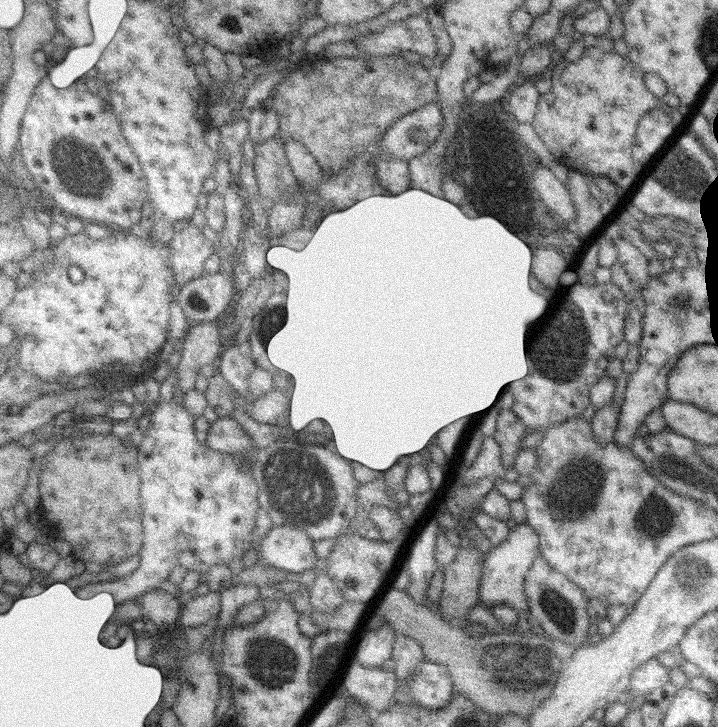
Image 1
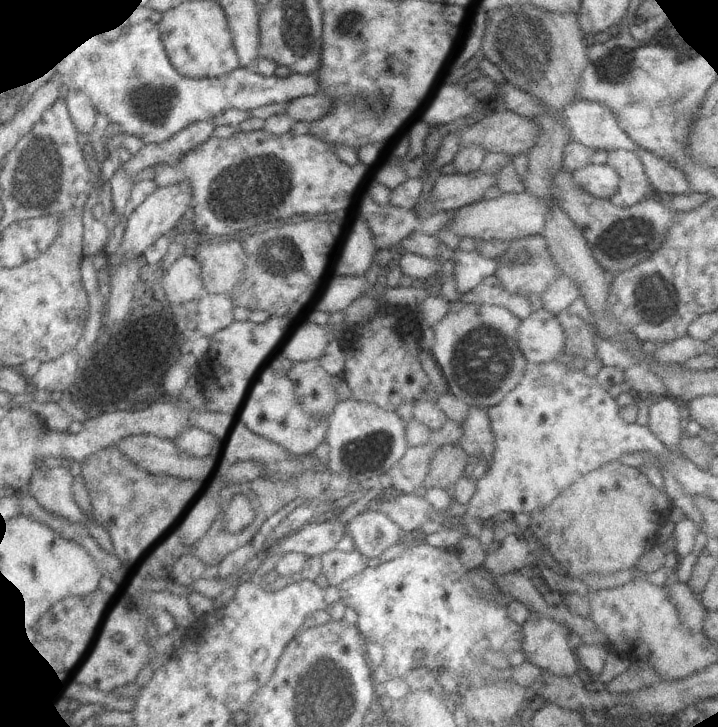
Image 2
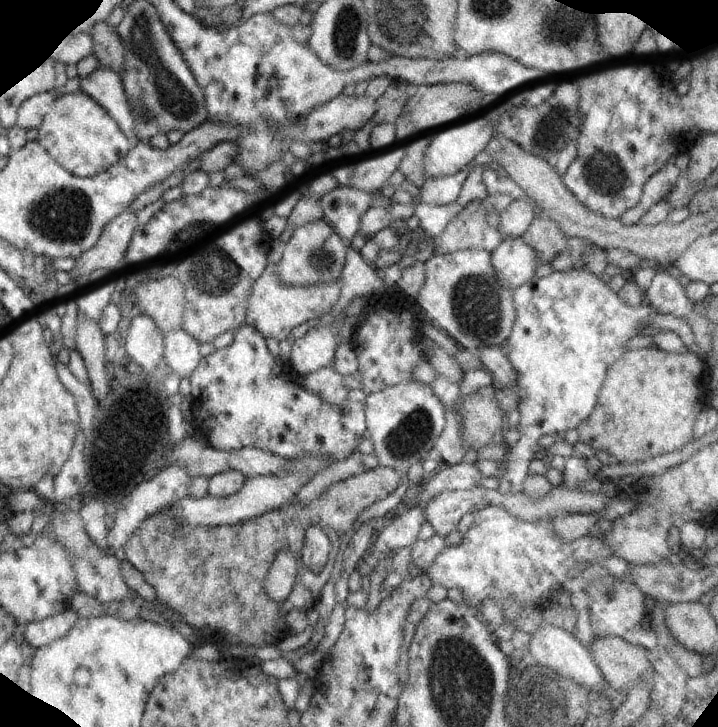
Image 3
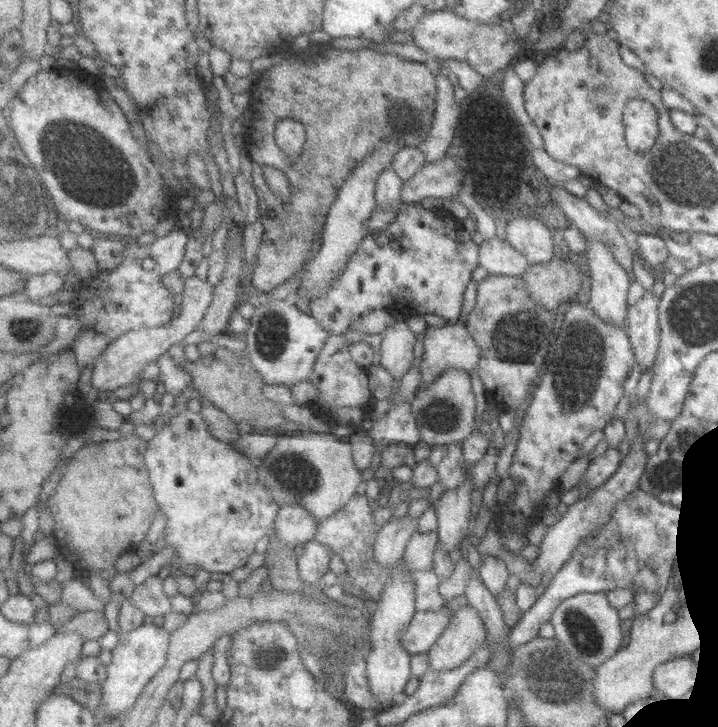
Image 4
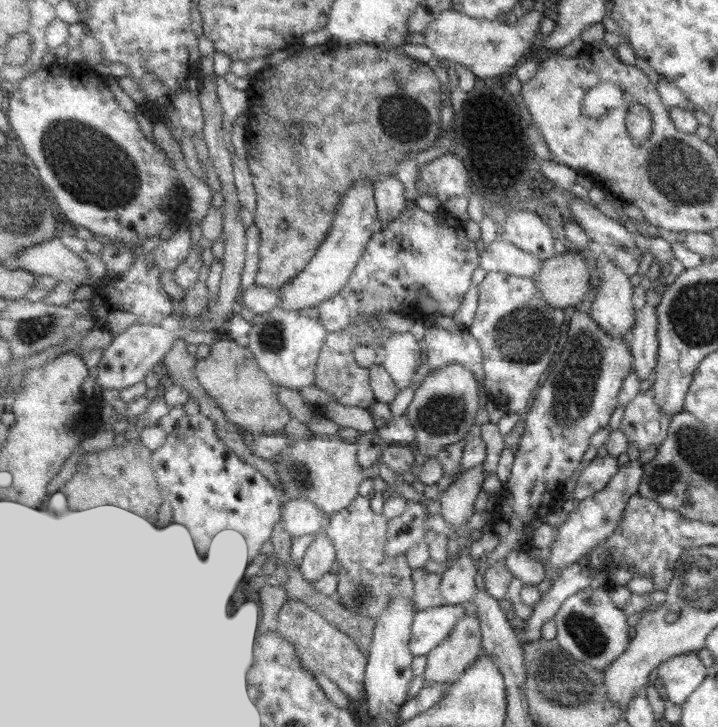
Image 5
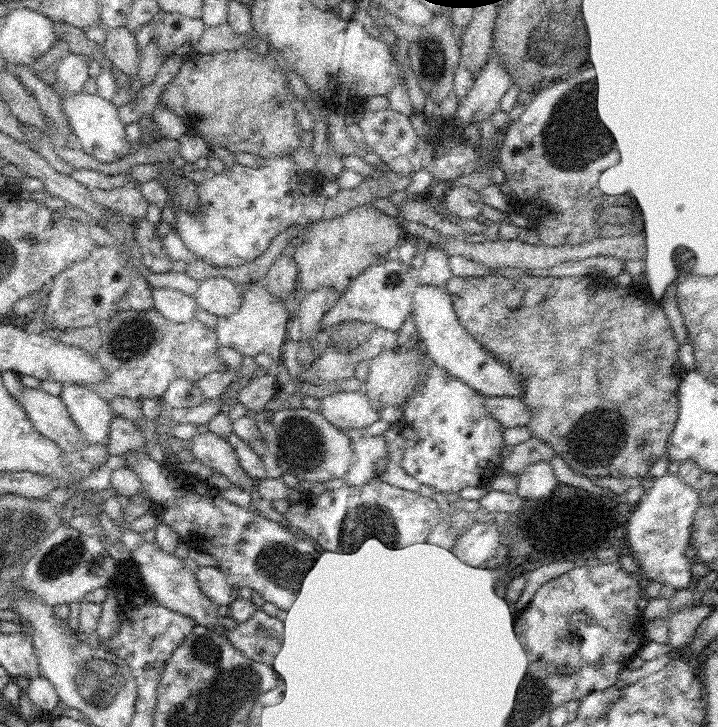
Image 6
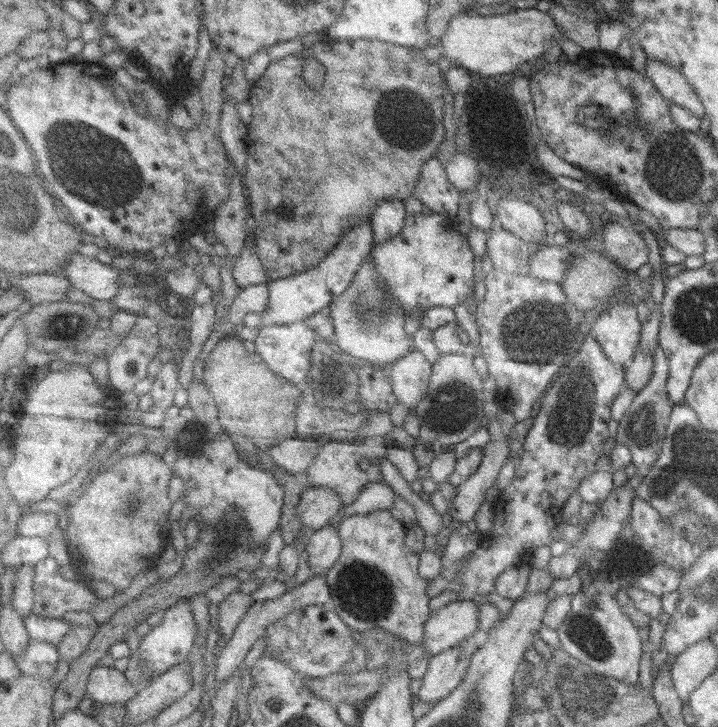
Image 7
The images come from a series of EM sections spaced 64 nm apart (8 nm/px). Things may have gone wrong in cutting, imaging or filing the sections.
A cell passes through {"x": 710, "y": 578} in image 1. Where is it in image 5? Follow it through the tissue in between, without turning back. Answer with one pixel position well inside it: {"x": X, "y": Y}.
{"x": 705, "y": 586}

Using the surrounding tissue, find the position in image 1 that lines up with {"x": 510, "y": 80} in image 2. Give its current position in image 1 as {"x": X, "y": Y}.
{"x": 502, "y": 637}

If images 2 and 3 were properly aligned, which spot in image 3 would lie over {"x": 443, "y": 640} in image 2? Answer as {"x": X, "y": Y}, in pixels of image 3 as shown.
{"x": 548, "y": 584}

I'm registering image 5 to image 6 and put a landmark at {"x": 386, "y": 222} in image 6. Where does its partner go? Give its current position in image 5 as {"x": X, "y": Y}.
{"x": 215, "y": 354}

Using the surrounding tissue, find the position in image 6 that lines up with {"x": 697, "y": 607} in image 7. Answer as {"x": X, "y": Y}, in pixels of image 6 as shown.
{"x": 77, "y": 670}

